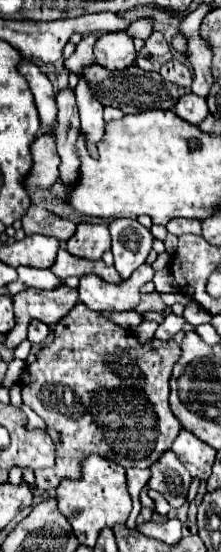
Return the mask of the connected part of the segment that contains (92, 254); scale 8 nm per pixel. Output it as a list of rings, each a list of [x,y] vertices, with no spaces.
[[[80,223],[66,243],[68,253],[82,259],[100,259],[110,249],[110,233],[106,223]]]

